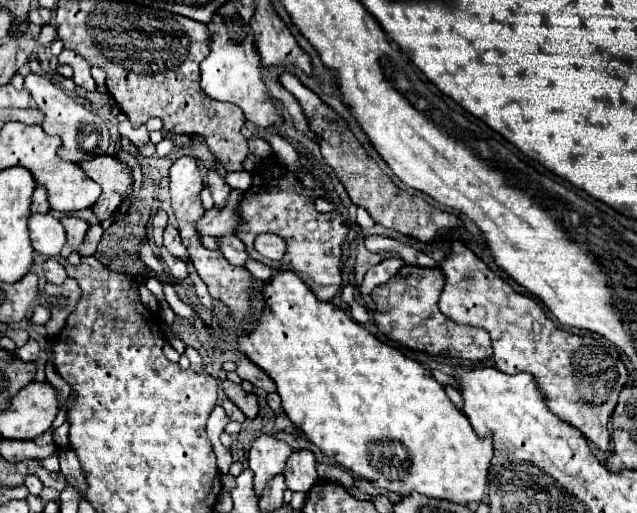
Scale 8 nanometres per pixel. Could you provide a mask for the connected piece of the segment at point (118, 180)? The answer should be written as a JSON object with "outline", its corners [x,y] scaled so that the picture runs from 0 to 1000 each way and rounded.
{"outline":[[[166,300],[122,316],[122,324],[141,351],[160,363],[160,378],[141,409],[154,421],[154,429],[166,429],[182,409],[195,370],[204,359],[204,327]]]}

